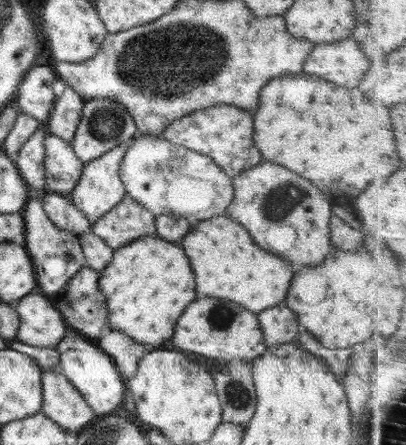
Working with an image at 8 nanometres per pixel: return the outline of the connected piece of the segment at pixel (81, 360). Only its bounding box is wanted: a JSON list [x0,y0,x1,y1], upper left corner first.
[55,328,125,417]

